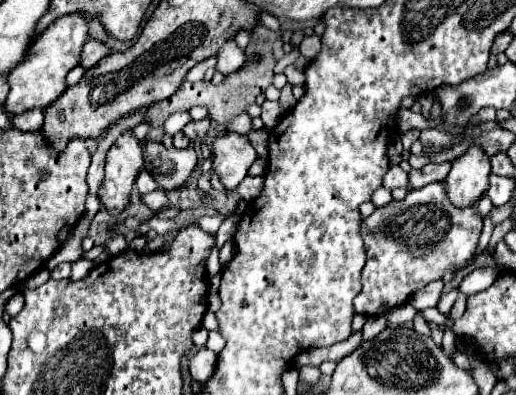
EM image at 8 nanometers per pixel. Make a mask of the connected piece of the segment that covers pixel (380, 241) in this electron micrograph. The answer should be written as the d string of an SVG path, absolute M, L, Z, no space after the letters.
M441 182L427 184L419 190L409 190L403 200L393 200L391 204L377 208L371 216L361 222L361 238L367 250L367 262L363 268L363 290L355 298L355 312L365 316L383 316L387 310L405 304L415 292L425 288L429 282L439 280L445 270L453 264L463 266L475 252L483 222L475 208L457 208L445 194Z

